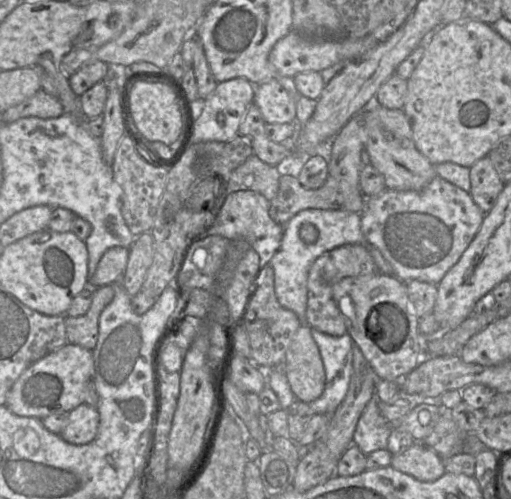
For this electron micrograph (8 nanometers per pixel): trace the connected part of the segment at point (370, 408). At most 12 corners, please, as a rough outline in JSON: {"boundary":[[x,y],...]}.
{"boundary":[[376,391],[365,406],[353,443],[368,455],[387,449],[390,422]]}

